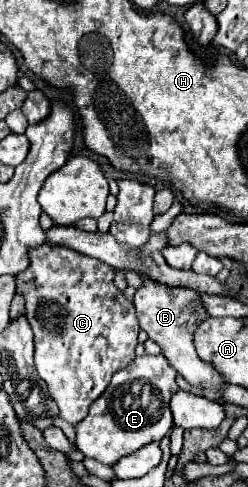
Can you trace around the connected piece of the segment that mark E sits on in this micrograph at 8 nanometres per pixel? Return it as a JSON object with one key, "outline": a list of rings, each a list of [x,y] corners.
{"outline":[[[162,354],[138,356],[128,368],[114,374],[106,392],[90,406],[88,416],[76,424],[76,448],[106,466],[114,466],[120,458],[138,448],[160,442],[174,426],[170,416],[170,398],[178,392],[178,372],[170,368]]]}

